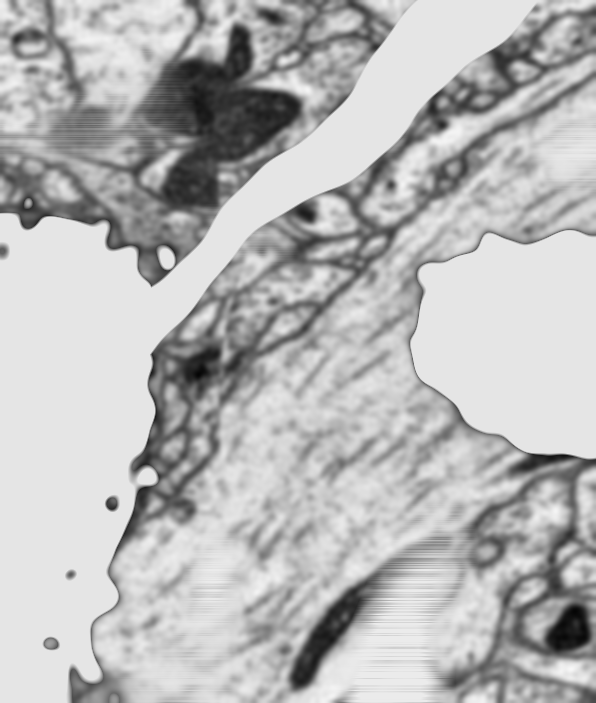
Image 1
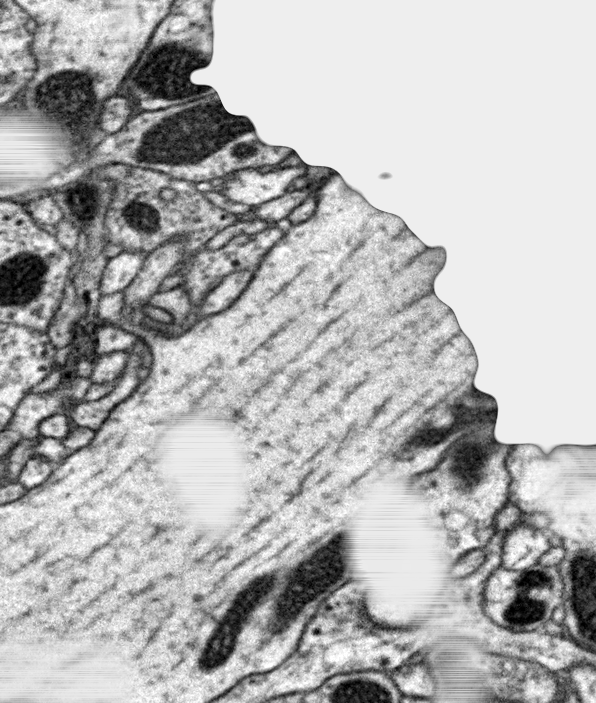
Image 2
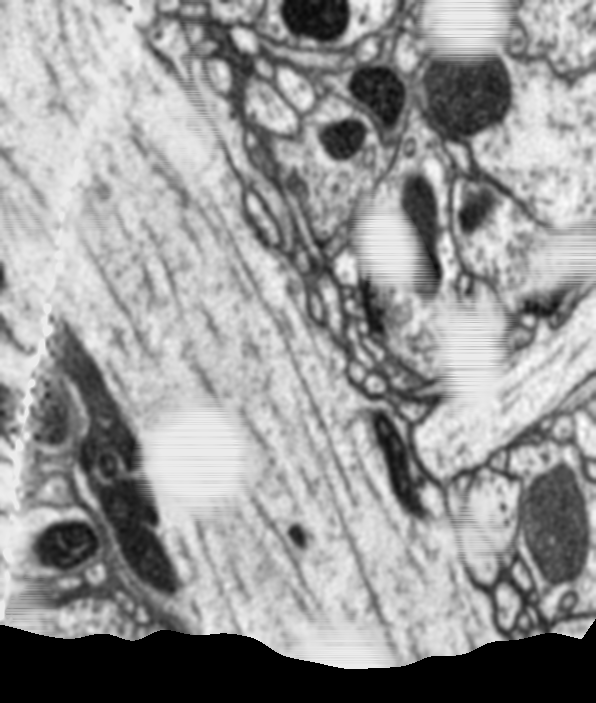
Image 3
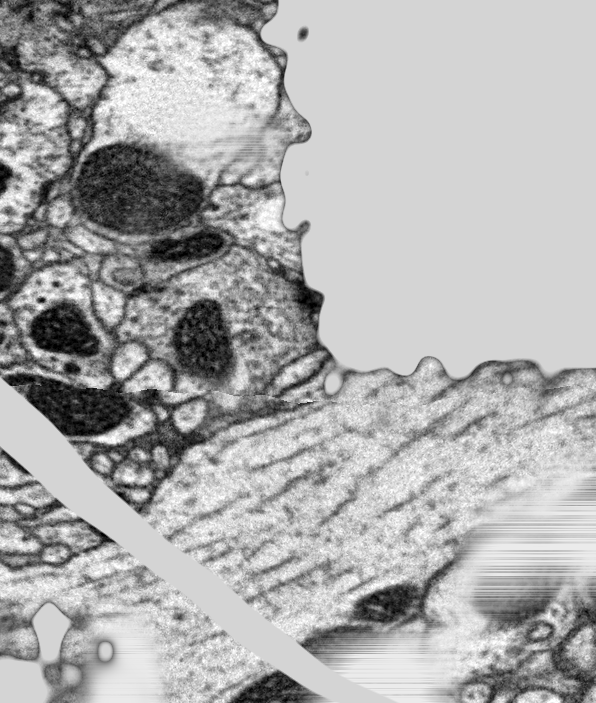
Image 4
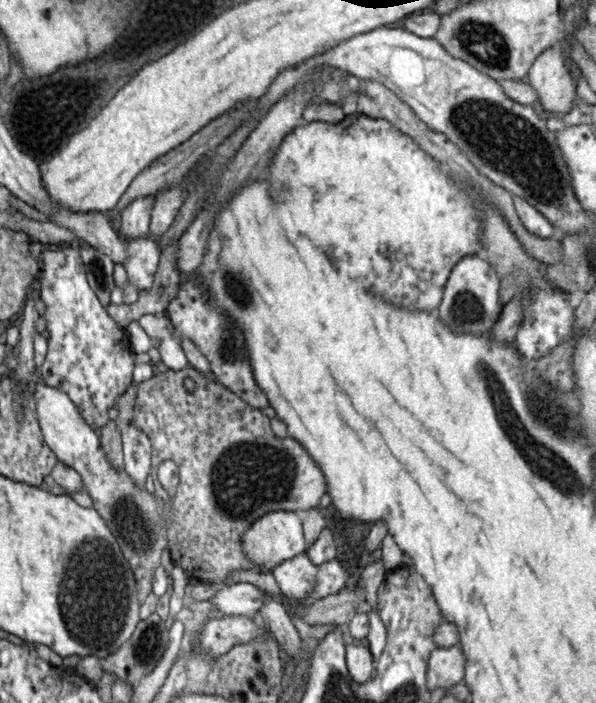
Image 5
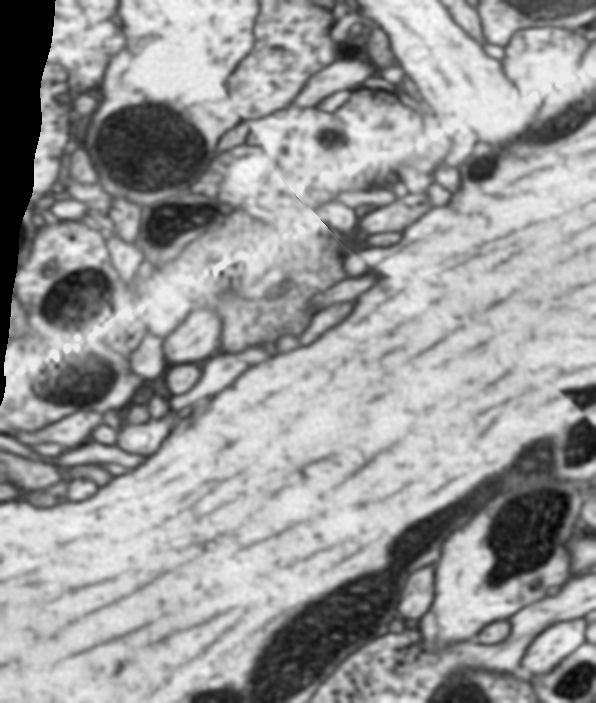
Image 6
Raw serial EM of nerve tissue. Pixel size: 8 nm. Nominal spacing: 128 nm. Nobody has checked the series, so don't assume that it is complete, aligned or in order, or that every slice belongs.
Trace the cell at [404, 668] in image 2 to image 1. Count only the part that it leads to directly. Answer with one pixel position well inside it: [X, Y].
[483, 700]

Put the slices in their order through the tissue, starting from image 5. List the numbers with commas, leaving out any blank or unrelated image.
5, 4, 6, 3, 2, 1

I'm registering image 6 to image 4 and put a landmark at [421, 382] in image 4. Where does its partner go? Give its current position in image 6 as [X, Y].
[432, 290]

